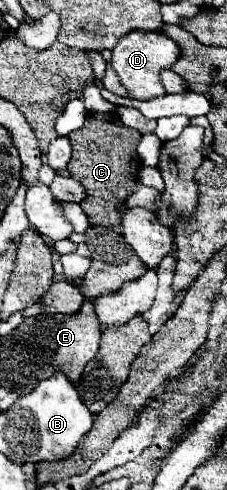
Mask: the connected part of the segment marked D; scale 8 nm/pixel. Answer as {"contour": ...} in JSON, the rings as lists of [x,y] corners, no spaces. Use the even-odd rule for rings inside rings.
{"contour":[[[130,31],[118,41],[112,49],[112,69],[120,77],[122,85],[128,89],[134,99],[152,99],[166,95],[164,85],[160,81],[162,69],[172,69],[176,59],[180,57],[180,47],[162,31]]]}

